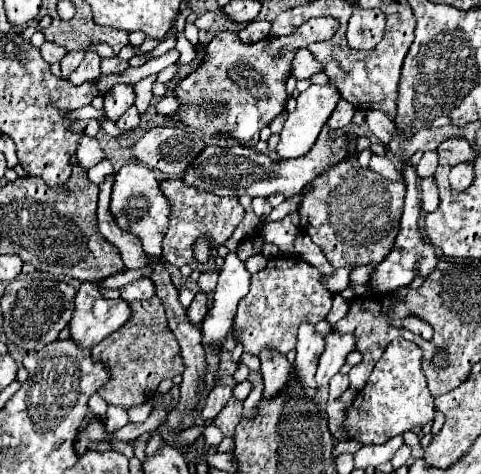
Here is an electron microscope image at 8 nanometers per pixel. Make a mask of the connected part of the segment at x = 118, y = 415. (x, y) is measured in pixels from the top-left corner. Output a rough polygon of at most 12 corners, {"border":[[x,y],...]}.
{"border":[[107,406],[109,432],[123,428],[129,422],[121,406]]}

